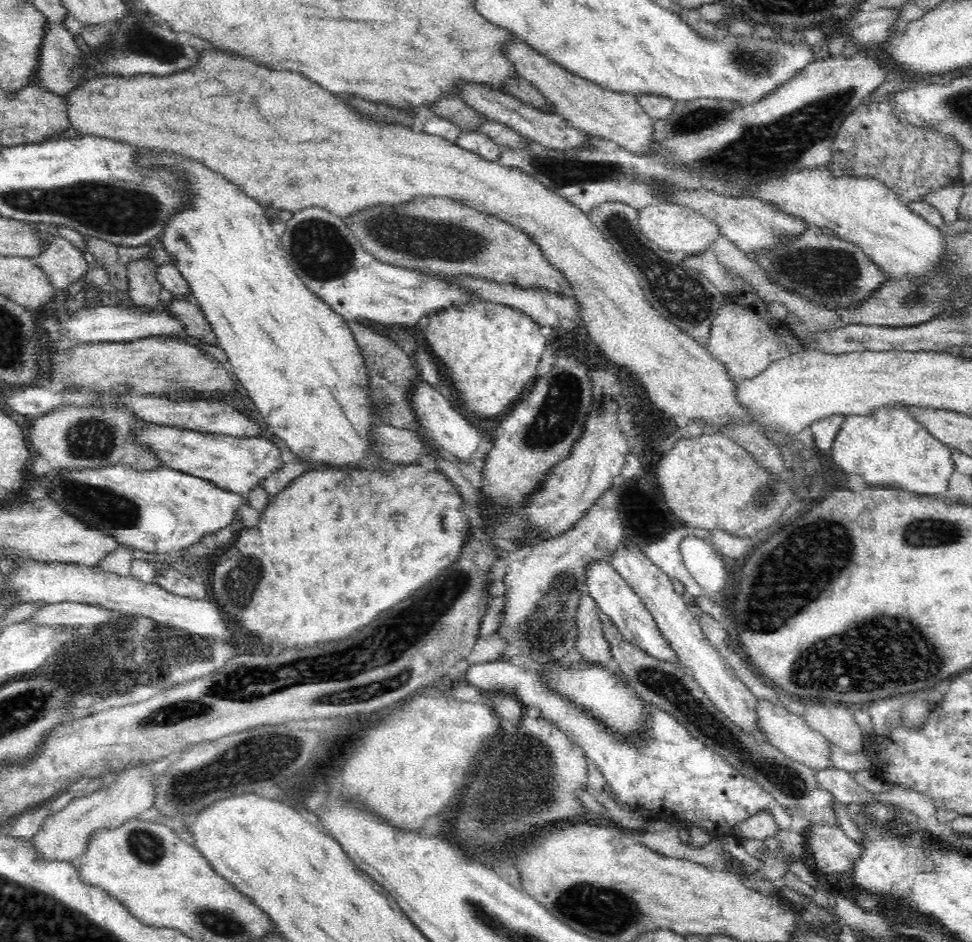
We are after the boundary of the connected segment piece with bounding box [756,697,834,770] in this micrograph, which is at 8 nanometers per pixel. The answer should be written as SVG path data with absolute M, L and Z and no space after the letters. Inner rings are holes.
M756 697L756 721L758 721L766 740L772 746L780 749L780 752L788 758L802 762L814 770L824 770L824 768L834 766L830 759L832 749L830 749L829 740L810 728L804 718L788 713L784 707L774 705L766 698Z

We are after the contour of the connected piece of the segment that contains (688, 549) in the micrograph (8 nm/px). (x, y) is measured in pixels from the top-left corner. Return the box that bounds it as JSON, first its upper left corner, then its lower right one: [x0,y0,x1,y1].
[680,537,728,592]

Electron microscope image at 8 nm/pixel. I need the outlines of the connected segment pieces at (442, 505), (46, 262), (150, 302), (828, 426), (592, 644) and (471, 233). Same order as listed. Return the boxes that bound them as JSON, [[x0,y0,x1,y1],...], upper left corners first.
[[210,462,471,650],[35,236,90,290],[127,256,163,309],[813,406,955,496],[575,592,615,666],[343,196,570,292]]

